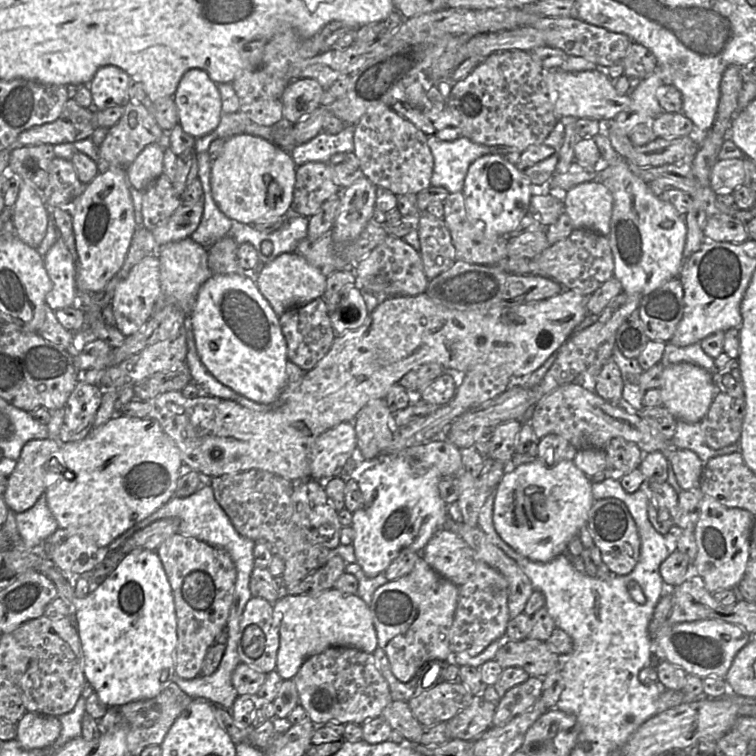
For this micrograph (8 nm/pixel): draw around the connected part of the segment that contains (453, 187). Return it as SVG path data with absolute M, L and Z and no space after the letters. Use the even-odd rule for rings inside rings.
M428 136L427 144L433 156L431 186L444 187L449 193L462 192L469 166L481 156L496 154L497 146L477 144L466 137L443 141Z

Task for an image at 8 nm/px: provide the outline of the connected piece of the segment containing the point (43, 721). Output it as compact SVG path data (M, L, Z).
M26 712L17 723L15 739L25 750L42 749L57 740L61 728L57 717Z

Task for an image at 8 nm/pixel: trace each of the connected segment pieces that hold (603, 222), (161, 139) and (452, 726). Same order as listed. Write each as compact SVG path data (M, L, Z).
M595 181L581 183L561 195L564 208L575 229L588 229L608 236L613 196Z
M127 101L122 117L114 126L109 128L106 138L99 147L97 162L99 173L109 168L121 168L127 171L136 157L151 143L159 143L164 149L168 148L170 147L169 134L164 132L156 122L150 112L149 103Z
M475 695L471 704L446 722L449 740L474 741L492 726L497 705Z

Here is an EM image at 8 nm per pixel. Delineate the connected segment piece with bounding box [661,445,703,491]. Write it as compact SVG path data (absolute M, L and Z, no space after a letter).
M667 447L661 451L670 462L677 481L683 490L699 488L703 472L703 463L692 450Z

